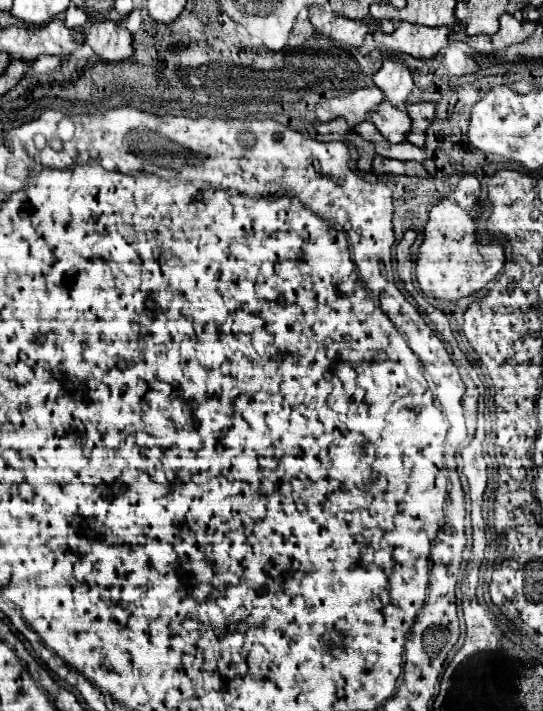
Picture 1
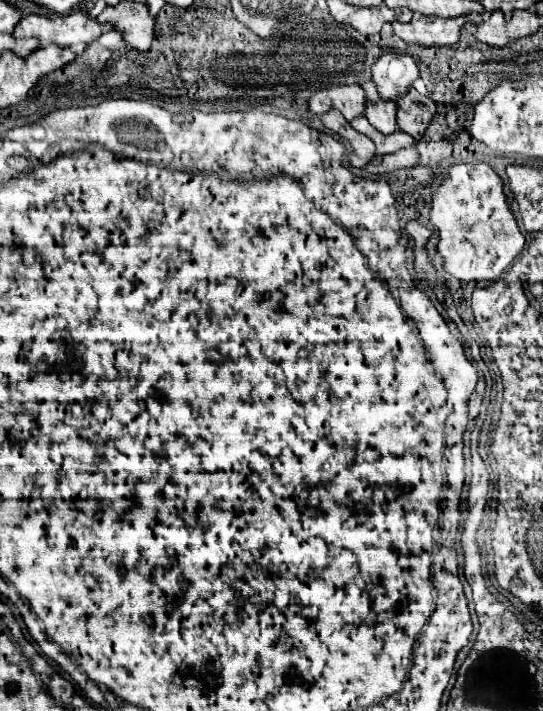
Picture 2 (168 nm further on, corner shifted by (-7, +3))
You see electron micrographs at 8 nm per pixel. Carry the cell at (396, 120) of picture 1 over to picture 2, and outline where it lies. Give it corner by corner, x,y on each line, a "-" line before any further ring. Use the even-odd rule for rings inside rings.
365,81
361,85
363,85
365,93
367,93
365,117
369,119
369,123
375,129
379,129
381,133
395,133
395,131
399,131
399,127
397,127
397,111
399,111
399,105
395,101
381,99
373,81

